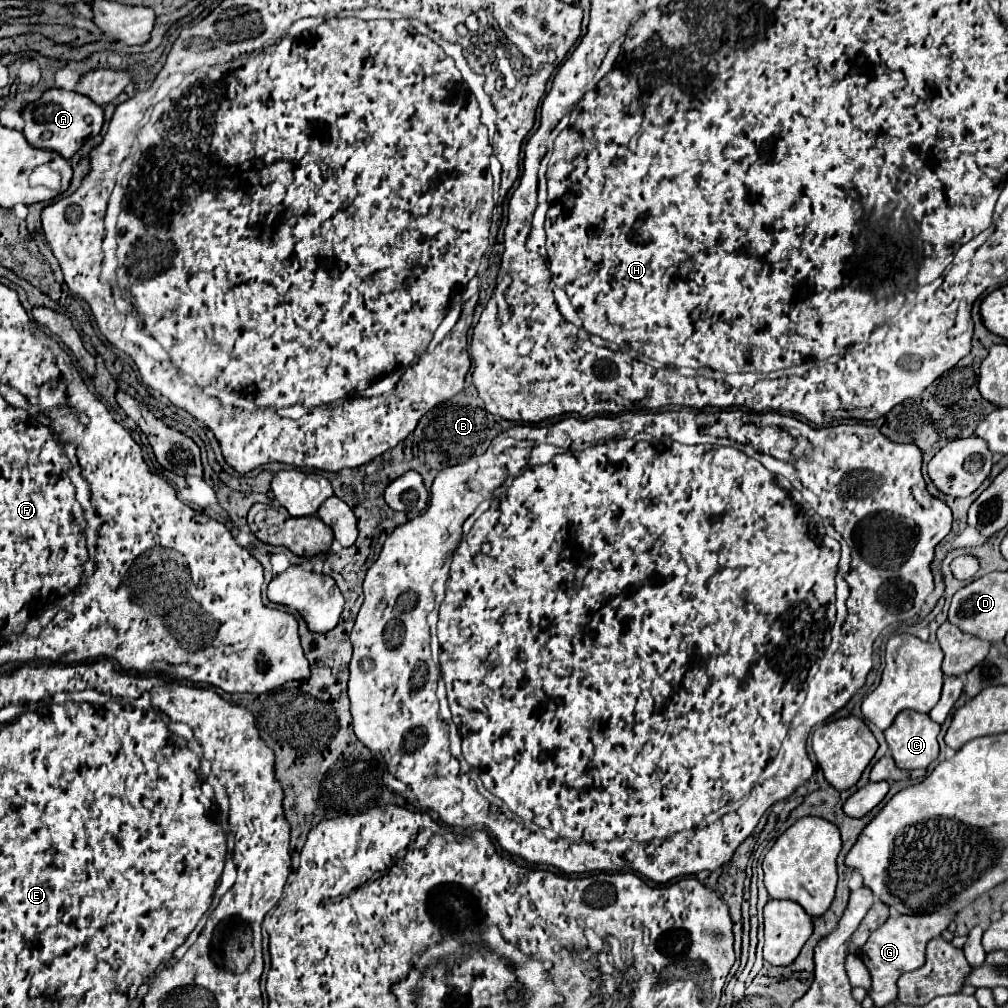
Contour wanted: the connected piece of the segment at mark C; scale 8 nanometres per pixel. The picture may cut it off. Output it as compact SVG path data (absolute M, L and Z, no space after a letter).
M903 710L885 730L891 756L901 770L927 768L939 756L939 724L927 714Z

